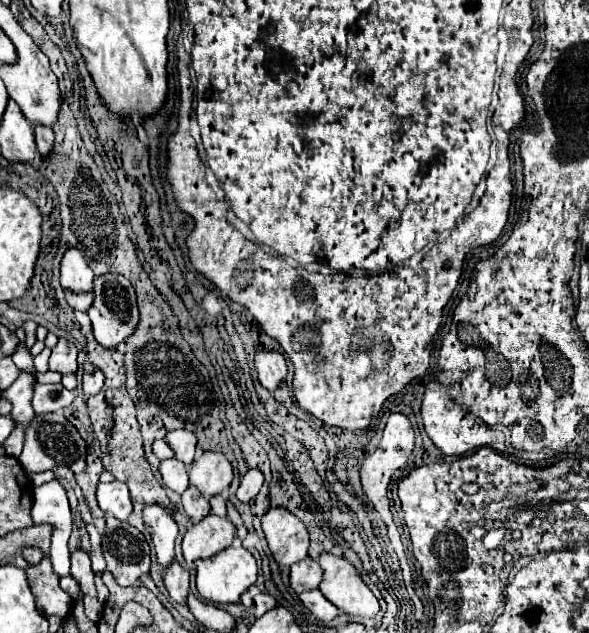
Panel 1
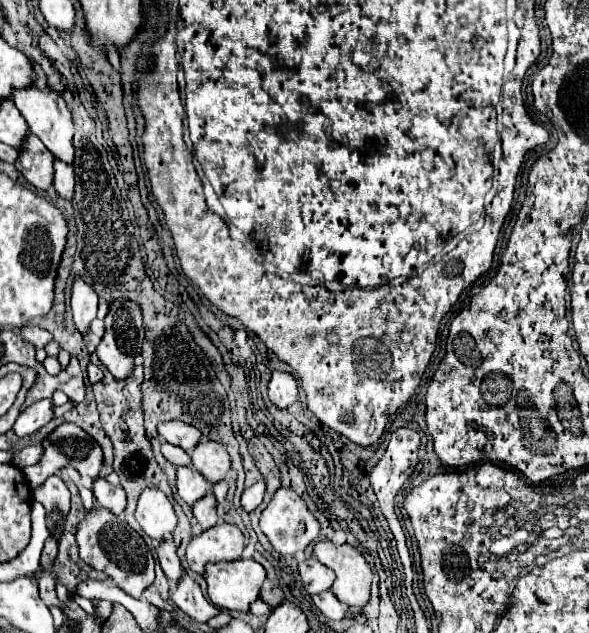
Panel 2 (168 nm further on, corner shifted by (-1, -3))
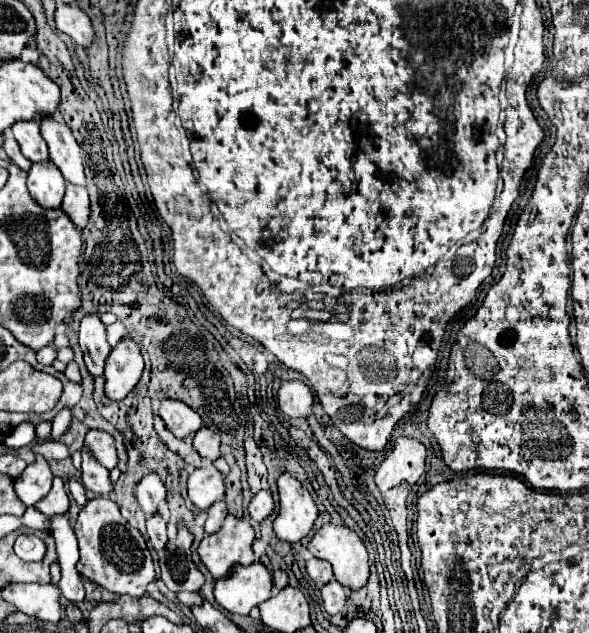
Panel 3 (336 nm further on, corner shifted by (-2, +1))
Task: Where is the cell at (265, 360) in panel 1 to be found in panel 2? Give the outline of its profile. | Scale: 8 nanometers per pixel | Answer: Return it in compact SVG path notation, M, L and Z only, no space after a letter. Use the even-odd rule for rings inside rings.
M274 371L268 383L268 395L278 409L288 409L292 403L298 401L298 383L290 373Z

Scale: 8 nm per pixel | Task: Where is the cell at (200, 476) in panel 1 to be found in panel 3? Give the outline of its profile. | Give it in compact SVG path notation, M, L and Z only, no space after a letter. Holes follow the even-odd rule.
M201 427L195 437L193 437L193 447L195 451L205 459L205 461L215 461L221 457L219 451L219 435L207 427Z

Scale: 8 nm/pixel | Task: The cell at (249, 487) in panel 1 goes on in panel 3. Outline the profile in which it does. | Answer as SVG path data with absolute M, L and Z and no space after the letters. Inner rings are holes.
M261 489L253 495L251 503L249 503L249 515L253 521L263 521L269 513L273 511L273 497L267 489Z

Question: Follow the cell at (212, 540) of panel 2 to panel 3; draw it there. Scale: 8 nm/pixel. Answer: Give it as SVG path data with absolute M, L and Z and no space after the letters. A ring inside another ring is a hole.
M229 515L217 533L203 537L203 541L197 547L197 553L207 571L215 579L219 579L225 577L235 563L249 565L255 561L251 549L253 539L253 527L247 521L239 521Z

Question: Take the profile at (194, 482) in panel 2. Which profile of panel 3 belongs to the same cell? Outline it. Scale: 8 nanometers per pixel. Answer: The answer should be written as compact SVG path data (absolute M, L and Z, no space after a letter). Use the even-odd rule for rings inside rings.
M213 465L195 469L187 479L187 495L195 507L207 509L213 501L219 501L225 495L223 475Z

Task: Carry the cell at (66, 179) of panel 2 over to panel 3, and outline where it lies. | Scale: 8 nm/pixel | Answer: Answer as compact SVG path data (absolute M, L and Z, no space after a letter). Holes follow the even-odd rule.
M67 183L67 191L65 191L65 197L63 197L61 209L69 215L69 219L79 229L83 229L85 221L89 219L89 195L87 195L87 189L79 187L79 185L73 185L73 183Z

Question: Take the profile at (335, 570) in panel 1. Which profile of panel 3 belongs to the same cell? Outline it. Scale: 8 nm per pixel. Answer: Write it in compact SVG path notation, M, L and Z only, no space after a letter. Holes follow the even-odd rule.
M333 523L323 525L307 549L317 557L333 565L335 579L349 591L359 591L369 579L369 557L361 537L349 527L337 527Z

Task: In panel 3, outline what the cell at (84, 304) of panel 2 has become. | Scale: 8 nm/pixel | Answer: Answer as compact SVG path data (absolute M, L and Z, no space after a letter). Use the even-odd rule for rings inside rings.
M99 313L83 315L78 338L83 357L85 357L87 371L93 377L103 375L105 357L111 351L111 345L108 343L105 325L101 323Z

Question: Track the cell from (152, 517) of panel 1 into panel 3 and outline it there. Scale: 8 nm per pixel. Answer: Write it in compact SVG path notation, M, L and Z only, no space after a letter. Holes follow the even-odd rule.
M149 473L147 477L141 479L141 483L137 485L137 501L143 513L153 515L159 513L159 505L167 499L167 491L163 481L157 477L157 473Z

